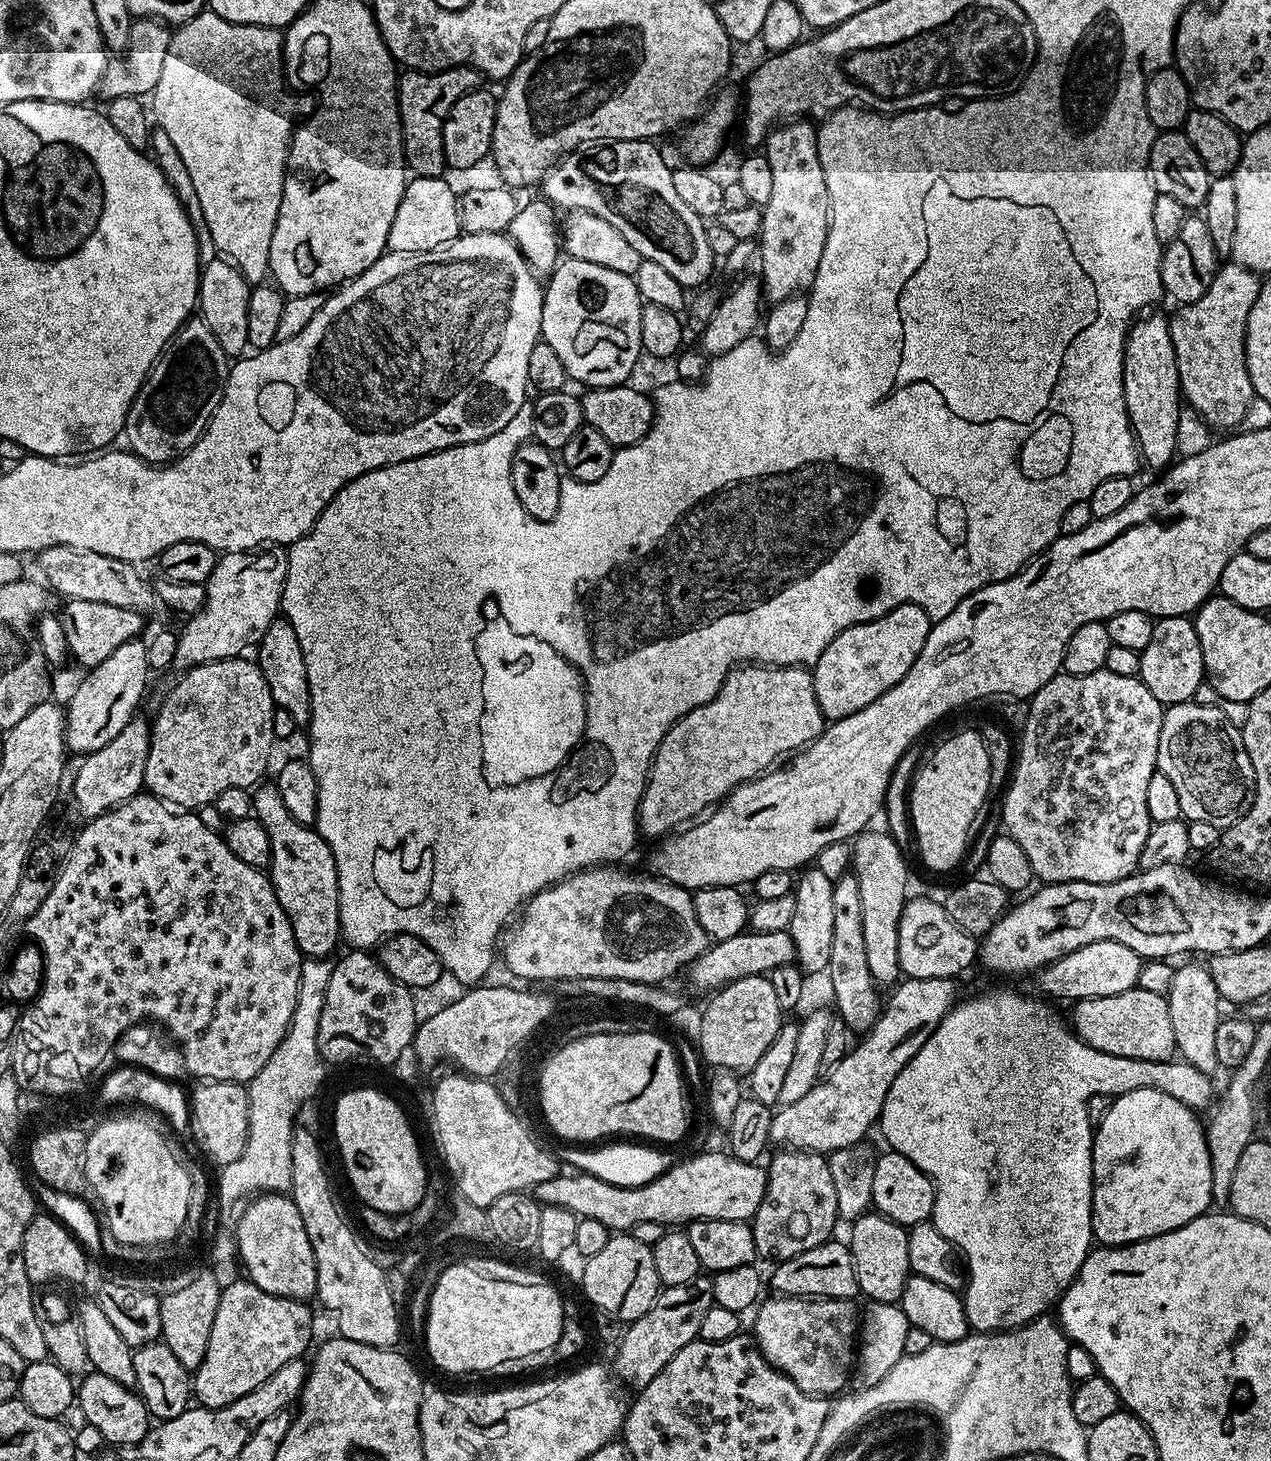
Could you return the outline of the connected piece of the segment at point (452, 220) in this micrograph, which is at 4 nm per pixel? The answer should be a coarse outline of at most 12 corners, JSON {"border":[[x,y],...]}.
{"border":[[439,176],[404,185],[388,248],[429,252],[461,235],[457,189]]}

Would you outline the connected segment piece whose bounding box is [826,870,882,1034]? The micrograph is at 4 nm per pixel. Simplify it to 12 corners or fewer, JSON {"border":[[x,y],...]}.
{"border":[[849,870],[834,886],[826,977],[835,1011],[864,1034],[882,1015],[862,938],[862,897]]}

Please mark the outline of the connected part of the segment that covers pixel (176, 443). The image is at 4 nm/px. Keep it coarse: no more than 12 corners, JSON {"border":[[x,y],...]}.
{"border":[[190,318],[156,357],[123,439],[163,466],[198,442],[229,353]]}

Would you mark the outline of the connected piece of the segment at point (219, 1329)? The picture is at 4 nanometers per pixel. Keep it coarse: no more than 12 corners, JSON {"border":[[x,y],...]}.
{"border":[[247,1278],[220,1294],[202,1408],[238,1402],[312,1340],[302,1300]]}

